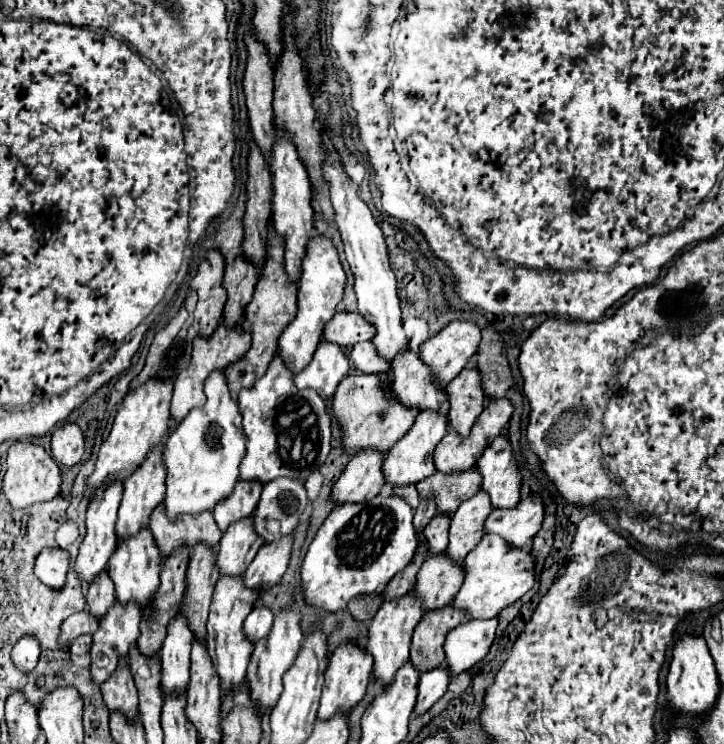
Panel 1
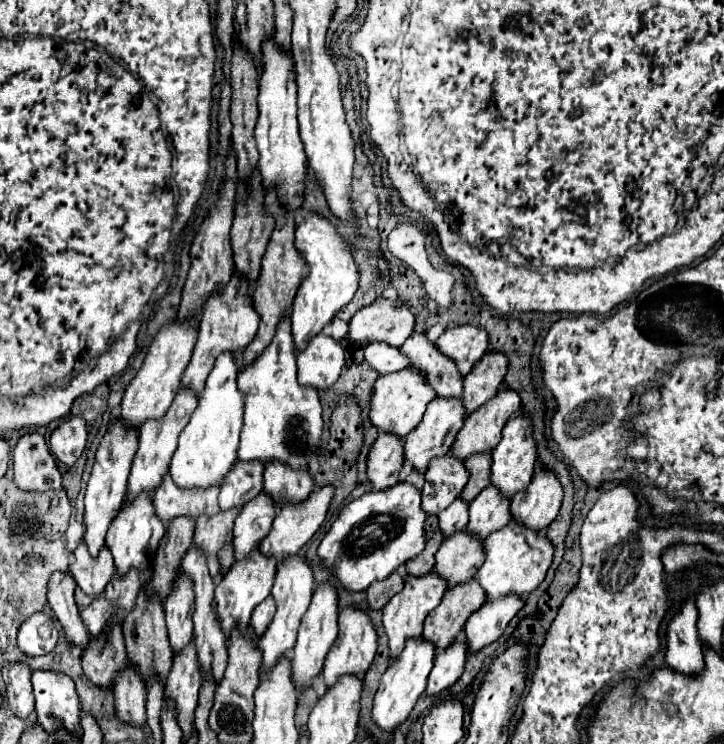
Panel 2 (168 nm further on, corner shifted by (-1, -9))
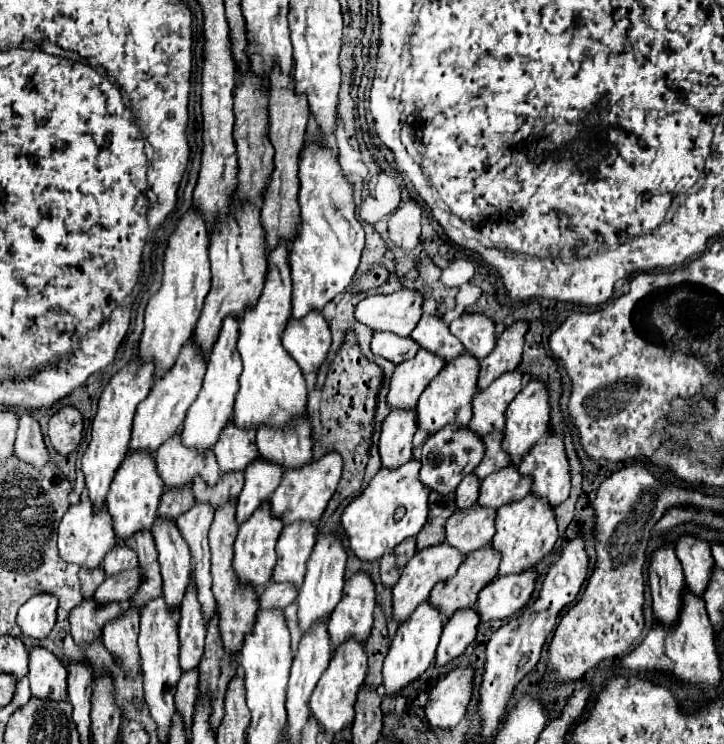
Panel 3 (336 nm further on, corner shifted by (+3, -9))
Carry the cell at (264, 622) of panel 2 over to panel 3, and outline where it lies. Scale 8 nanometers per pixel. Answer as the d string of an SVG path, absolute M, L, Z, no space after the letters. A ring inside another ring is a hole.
M269 582L267 588L259 594L259 608L261 610L283 610L297 598L297 592L291 584L277 584Z

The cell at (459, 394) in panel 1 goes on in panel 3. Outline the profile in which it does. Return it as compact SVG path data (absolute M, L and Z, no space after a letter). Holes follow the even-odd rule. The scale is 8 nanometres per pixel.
M517 322L497 338L497 344L485 360L481 360L481 370L479 370L479 380L477 386L479 390L485 390L493 380L497 380L501 374L517 370L521 352L523 352L523 336L527 332L525 322Z

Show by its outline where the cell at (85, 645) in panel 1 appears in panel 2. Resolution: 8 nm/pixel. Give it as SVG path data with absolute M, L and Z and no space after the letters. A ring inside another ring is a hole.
M55 572L53 580L49 580L49 604L53 608L55 618L61 622L69 642L75 642L77 646L85 646L85 642L89 640L89 632L83 626L81 618L79 618L79 610L73 598L73 590L75 590L75 580L63 572Z

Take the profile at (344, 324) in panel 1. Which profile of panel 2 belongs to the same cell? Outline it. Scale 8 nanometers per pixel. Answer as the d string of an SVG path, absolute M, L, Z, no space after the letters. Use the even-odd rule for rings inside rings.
M381 296L349 320L349 338L353 342L383 340L387 344L401 346L413 332L413 326L415 314L405 302Z

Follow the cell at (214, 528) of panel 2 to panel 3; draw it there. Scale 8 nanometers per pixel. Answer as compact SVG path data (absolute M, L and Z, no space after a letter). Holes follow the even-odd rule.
M235 472L235 474L221 474L219 482L209 488L203 480L195 480L193 482L193 494L195 494L195 502L197 504L211 504L213 508L219 508L221 504L233 502L237 500L239 492L243 488L243 472Z

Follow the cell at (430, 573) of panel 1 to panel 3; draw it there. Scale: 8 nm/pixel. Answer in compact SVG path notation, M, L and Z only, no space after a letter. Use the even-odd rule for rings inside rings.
M473 504L463 512L455 512L447 520L445 542L457 548L463 556L485 548L495 534L495 510Z

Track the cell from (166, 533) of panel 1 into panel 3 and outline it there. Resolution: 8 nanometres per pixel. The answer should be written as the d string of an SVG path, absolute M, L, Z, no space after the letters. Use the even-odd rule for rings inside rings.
M175 434L155 452L155 464L165 488L191 486L195 476L205 480L205 484L217 484L219 480L215 454L207 452L205 456L199 456L181 444L179 434Z

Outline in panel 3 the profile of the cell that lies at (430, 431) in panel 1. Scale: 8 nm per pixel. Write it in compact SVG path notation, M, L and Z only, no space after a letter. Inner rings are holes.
M461 354L457 360L443 366L443 370L431 380L431 384L425 388L417 402L417 428L425 430L429 436L437 434L441 428L449 424L467 426L471 420L471 400L477 392L477 374L479 374L479 362L473 356Z

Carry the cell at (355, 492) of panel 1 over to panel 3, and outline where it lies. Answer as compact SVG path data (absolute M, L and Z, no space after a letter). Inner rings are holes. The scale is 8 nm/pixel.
M391 410L383 422L379 438L381 468L399 468L411 460L413 454L413 434L417 432L415 410L397 412Z

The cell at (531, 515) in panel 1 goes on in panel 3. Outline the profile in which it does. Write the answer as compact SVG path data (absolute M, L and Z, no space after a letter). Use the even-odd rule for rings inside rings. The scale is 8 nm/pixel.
M547 436L535 444L525 460L519 462L519 474L533 480L531 494L545 498L551 508L557 508L569 498L569 464L561 436Z

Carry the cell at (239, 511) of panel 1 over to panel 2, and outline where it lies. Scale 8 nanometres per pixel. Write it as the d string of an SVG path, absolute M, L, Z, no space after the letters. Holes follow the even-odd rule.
M237 460L221 482L221 494L219 494L221 510L233 506L241 508L259 494L263 488L263 468L265 466L259 460L251 462Z

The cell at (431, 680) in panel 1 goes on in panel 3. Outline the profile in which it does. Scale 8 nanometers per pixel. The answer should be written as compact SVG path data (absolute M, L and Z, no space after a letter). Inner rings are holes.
M475 608L459 610L453 614L453 618L449 618L449 622L443 628L441 642L437 646L437 656L435 656L437 668L447 666L451 660L455 660L467 650L467 646L475 640L477 624L479 624L479 616Z

